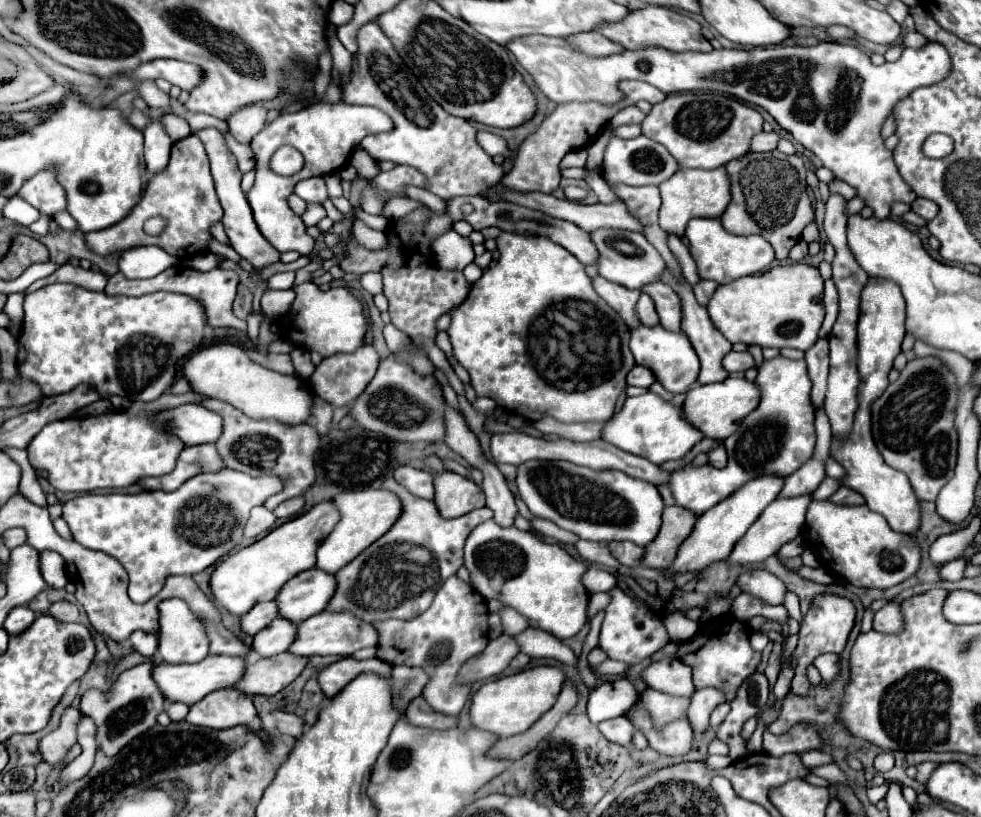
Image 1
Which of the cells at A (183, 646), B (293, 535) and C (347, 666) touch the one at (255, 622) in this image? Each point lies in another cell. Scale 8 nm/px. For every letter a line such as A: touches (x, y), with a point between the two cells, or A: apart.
A: apart
B: touches (255, 605)
C: apart

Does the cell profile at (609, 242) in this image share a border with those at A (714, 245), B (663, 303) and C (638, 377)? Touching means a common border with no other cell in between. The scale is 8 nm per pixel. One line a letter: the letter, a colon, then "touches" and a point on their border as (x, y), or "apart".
A: apart
B: touches (649, 283)
C: apart

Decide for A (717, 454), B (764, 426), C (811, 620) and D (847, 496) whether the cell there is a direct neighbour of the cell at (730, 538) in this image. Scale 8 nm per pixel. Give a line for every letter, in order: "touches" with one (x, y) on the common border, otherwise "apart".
A: apart
B: touches (739, 487)
C: apart
D: apart

